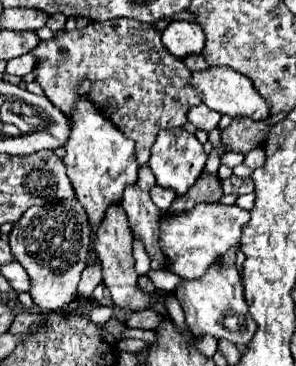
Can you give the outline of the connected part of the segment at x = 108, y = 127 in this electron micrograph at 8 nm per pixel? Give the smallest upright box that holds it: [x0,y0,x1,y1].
[62,82,138,232]

